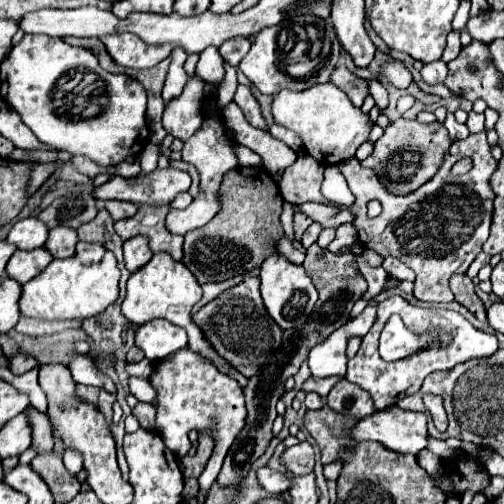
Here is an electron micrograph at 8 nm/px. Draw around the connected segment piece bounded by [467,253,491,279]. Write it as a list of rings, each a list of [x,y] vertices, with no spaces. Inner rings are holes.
[[[479,253],[479,255],[475,257],[475,261],[471,263],[471,267],[469,267],[467,275],[469,275],[471,279],[475,279],[475,277],[477,277],[477,273],[479,273],[479,269],[481,269],[481,267],[485,267],[485,265],[489,263],[489,259],[491,259],[491,255],[487,255],[487,253]]]

